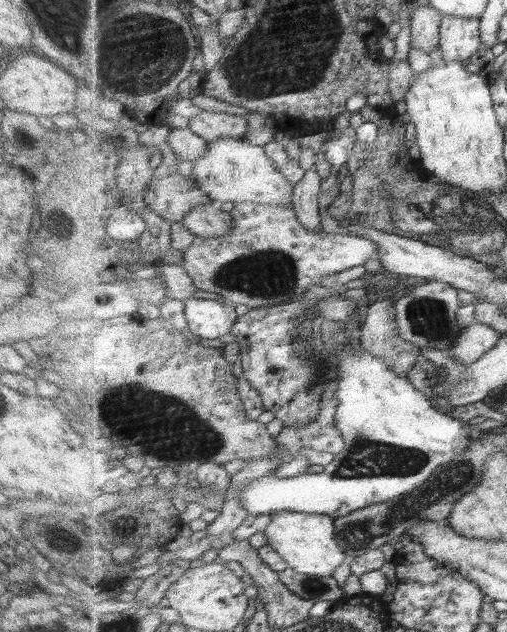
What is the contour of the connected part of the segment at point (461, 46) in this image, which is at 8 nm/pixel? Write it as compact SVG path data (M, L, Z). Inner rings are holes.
M444 16L441 23L439 53L444 60L467 63L482 47L481 18Z

